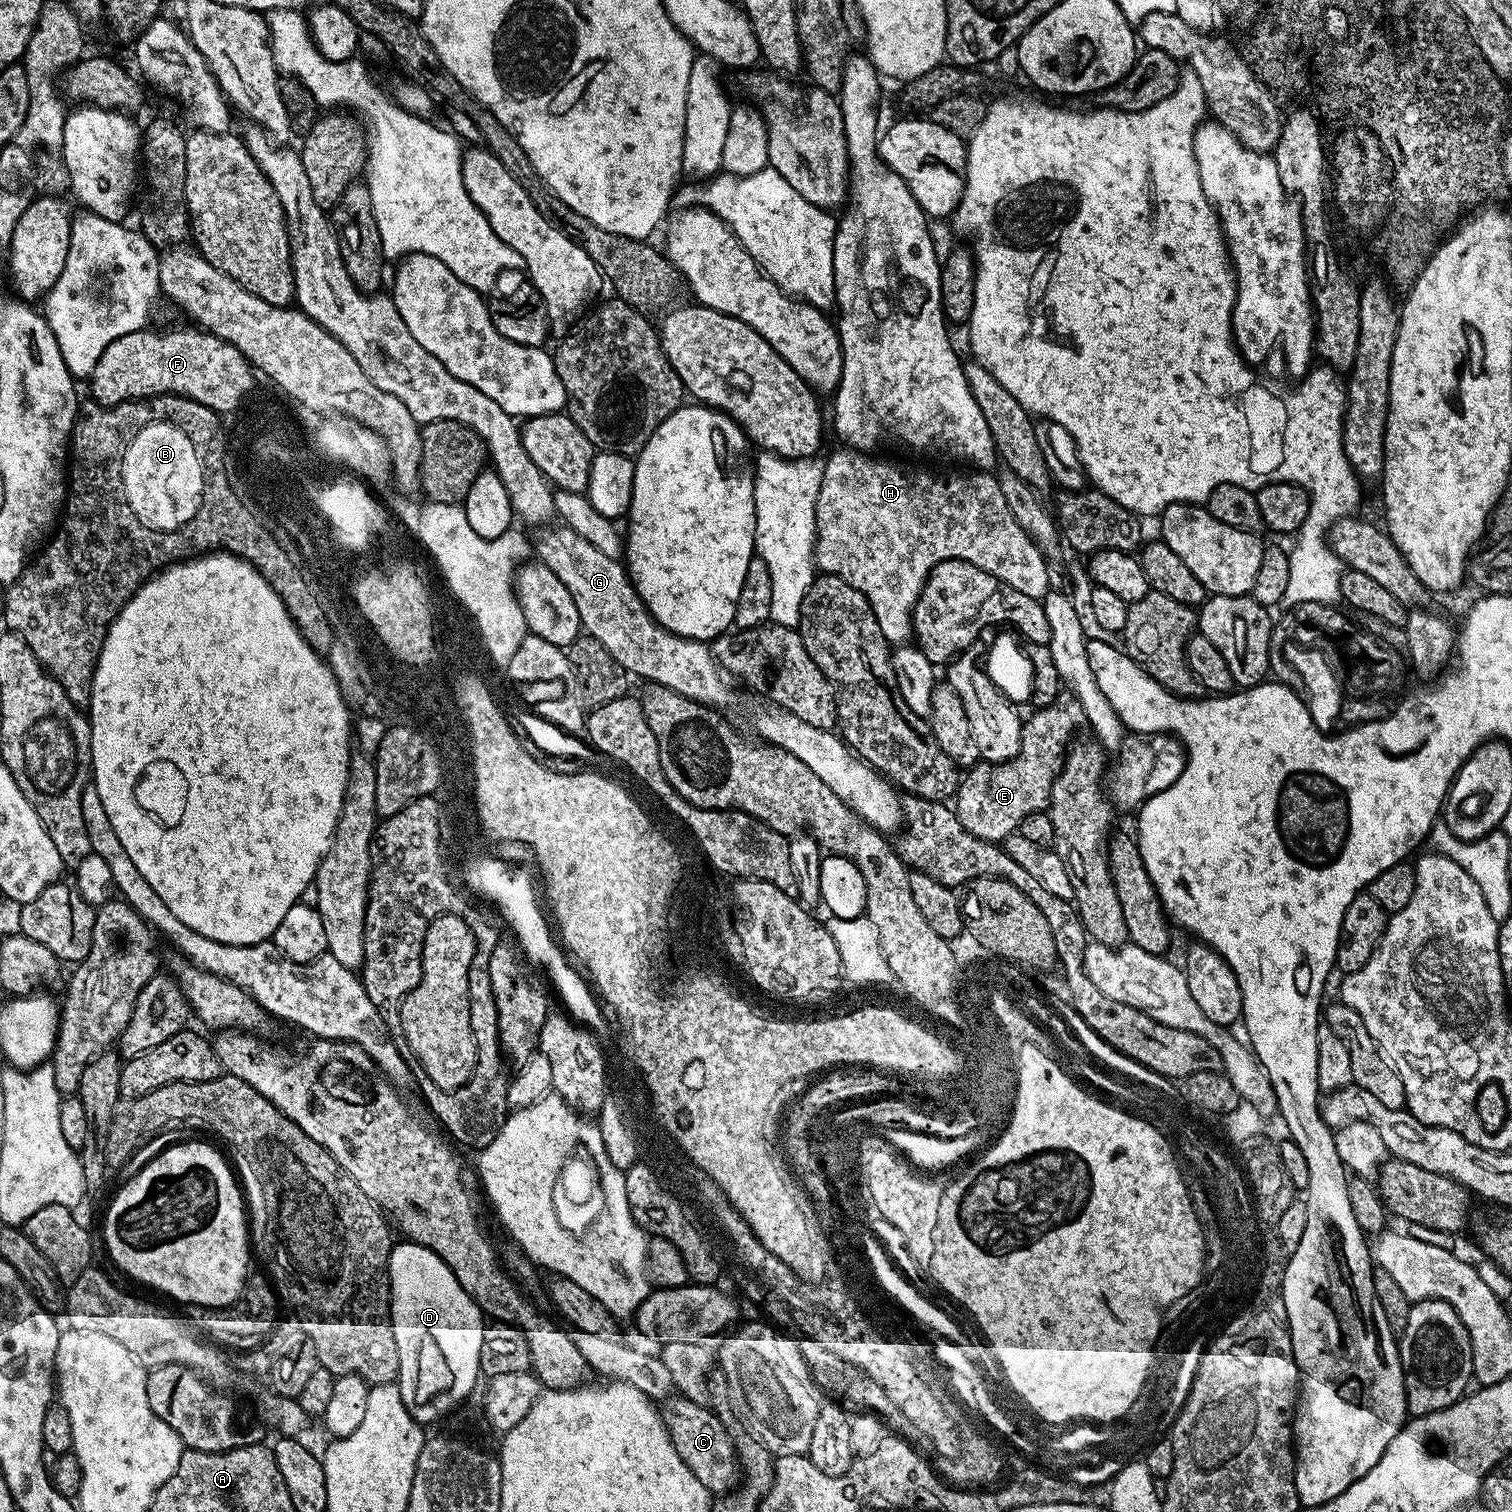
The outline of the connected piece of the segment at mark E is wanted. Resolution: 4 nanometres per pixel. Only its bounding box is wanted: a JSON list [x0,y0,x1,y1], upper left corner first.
[954,694,1086,842]

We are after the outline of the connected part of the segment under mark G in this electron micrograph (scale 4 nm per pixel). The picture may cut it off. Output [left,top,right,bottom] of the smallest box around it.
[534,526,739,710]

